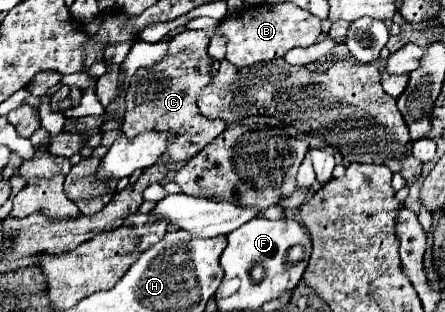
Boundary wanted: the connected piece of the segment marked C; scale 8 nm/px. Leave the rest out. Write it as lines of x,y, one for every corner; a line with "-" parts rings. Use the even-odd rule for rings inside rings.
203,30
179,32
177,36
171,38
167,56
149,70
149,76
153,78
147,80
145,86
141,80
135,78
129,82
129,88
127,88
127,96
125,96
127,110
123,118
123,134
133,138
141,134
143,130
179,132
179,136
175,138
175,144
171,144
171,148
167,148
165,152
165,158
169,160
169,164
187,162
227,128
223,120
205,118
195,104
199,90
205,88
207,80
211,80
207,78
207,72
211,72
209,68
213,60
207,54
207,46
209,46
209,36

